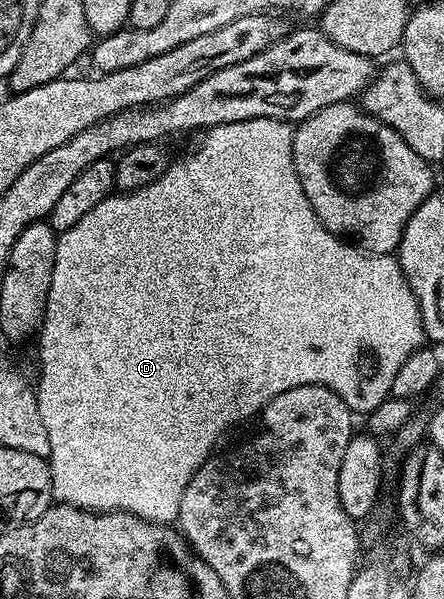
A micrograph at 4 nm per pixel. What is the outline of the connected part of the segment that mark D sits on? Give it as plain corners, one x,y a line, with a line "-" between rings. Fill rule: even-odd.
248,119
238,123
224,123
218,127
210,127
200,136
201,144
194,149
190,155
185,155
182,159
174,158
170,162
169,168
151,185
141,188
140,191
128,193
114,193
108,199
104,199
79,225
71,229
60,232
55,249
55,269
51,273
51,289
47,293
47,305
45,306
45,316
41,318
39,328
39,340
41,344
37,347
37,355
41,358
41,376
35,379
35,390
37,392
37,404
39,405
39,417
43,417
43,429
47,429
47,437
51,441
51,453
49,454
49,472
53,482
53,497
58,504
71,507
82,507
84,511
94,513
104,513
106,511
126,511
132,515
138,515
141,519
146,519
148,523
159,523
169,525
176,520
179,513
179,501
183,501
183,489
191,481
191,477
198,471
206,459
214,454
213,446
217,443
217,438
224,433
228,427
233,427
236,423
241,423
244,419
260,416
261,410
279,393
287,393
287,389
295,389
299,385
323,385
327,389
334,391
339,398
347,404
349,410
354,413
368,413
374,411
383,401
390,398
391,381
395,381
395,373
399,373
399,365
411,357
417,348
426,342
423,321
421,320
421,310
417,304
415,293
409,287
409,282
405,279
405,274
401,268
401,263
396,254
392,255
371,255
360,247
338,237
325,228
323,221
311,209
311,201
307,201
307,193
303,193
303,185
297,176
297,170
293,164
293,132
294,128
283,119
-
370,351
373,354
373,372
368,375
361,368
361,354

